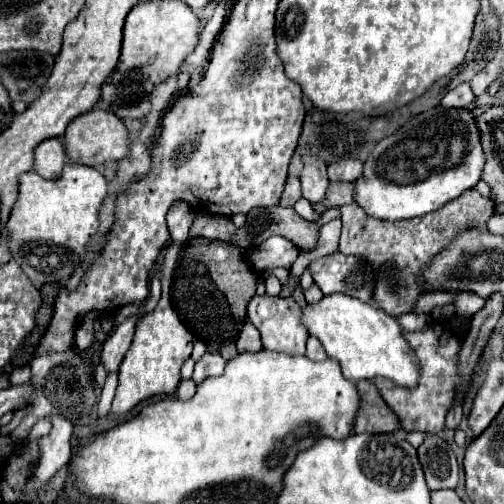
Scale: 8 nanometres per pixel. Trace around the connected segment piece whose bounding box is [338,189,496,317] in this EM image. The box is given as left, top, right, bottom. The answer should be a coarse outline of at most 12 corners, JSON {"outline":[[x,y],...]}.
{"outline":[[476,189],[428,217],[382,221],[340,207],[338,251],[376,275],[372,301],[400,317],[454,237],[486,233]]}

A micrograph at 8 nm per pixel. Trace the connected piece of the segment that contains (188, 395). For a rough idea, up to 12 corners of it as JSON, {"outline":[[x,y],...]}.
{"outline":[[192,379],[180,381],[176,393],[180,401],[192,399],[196,385]]}

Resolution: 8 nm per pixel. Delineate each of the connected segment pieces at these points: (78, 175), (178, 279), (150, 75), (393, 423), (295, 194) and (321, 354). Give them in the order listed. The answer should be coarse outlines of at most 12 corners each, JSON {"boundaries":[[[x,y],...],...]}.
{"boundaries":[[[68,163],[20,175],[8,247],[36,287],[66,283],[108,181]],[[186,241],[170,287],[180,321],[234,359],[256,275],[244,249]],[[140,1],[102,85],[106,109],[138,105],[176,75],[202,21],[182,1]],[[372,381],[356,383],[354,433],[394,433],[402,425]],[[288,177],[280,197],[282,207],[300,199],[300,179]],[[308,337],[306,357],[324,361],[328,355],[316,337]]]}

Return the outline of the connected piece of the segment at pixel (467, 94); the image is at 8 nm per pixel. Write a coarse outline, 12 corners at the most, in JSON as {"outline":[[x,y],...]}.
{"outline":[[470,83],[444,95],[444,107],[466,107],[474,101]]}

